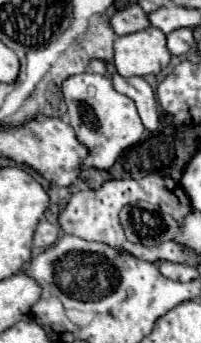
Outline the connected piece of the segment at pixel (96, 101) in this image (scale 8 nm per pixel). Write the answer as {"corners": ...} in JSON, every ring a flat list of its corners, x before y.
{"corners":[[84,72,84,74,70,76,64,82,62,92,64,92,66,106,68,106,70,126,78,134,80,142,88,146,96,168,108,170,116,162,116,158,122,154,122,150,140,142,144,126,136,112,136,104,128,96,116,92,112,86,112,80,108,80,100,74]]}

